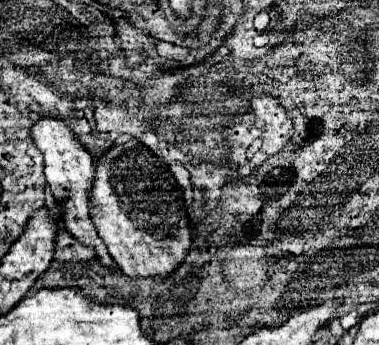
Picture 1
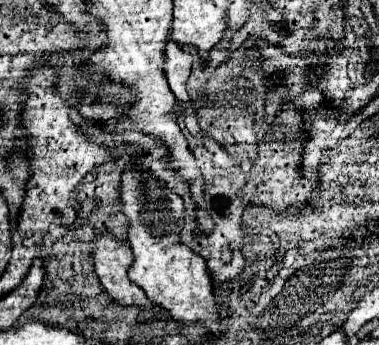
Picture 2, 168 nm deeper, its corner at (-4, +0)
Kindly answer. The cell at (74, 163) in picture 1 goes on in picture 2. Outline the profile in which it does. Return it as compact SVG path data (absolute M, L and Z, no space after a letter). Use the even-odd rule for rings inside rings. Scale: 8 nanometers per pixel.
M98 234L94 240L94 262L104 290L118 306L152 308L142 288L128 278L128 266L134 262L134 256L126 242L118 242L110 234Z

